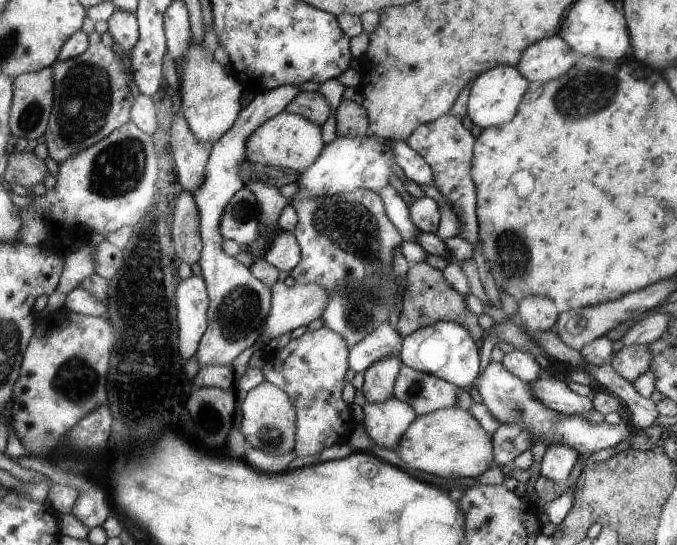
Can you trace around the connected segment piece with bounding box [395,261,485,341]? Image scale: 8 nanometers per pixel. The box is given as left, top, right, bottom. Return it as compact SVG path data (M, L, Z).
M426 261L416 262L409 267L406 274L407 286L403 294L401 317L395 327L398 334L404 339L424 326L432 325L438 321L452 321L460 324L460 326L465 326L474 339L482 341L485 330L478 324L478 315L470 311L470 308L466 305L465 296L456 292L444 280L442 271L432 267Z

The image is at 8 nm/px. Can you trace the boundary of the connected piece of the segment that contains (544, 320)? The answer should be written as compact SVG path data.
M529 296L518 302L518 315L522 324L534 332L551 330L557 323L559 310L555 302L545 296Z

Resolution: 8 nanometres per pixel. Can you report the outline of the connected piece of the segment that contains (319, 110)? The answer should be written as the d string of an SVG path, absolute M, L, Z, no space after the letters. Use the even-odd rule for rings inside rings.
M300 91L285 108L286 112L303 116L318 126L328 120L331 110L328 100L319 91Z

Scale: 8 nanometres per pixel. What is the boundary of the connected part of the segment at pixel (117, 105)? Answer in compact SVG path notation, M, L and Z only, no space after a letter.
M98 44L88 48L70 60L56 60L52 64L54 76L54 102L49 126L45 132L45 145L49 157L60 164L66 158L86 150L108 137L113 130L124 125L132 117L130 78L114 54L114 49Z

